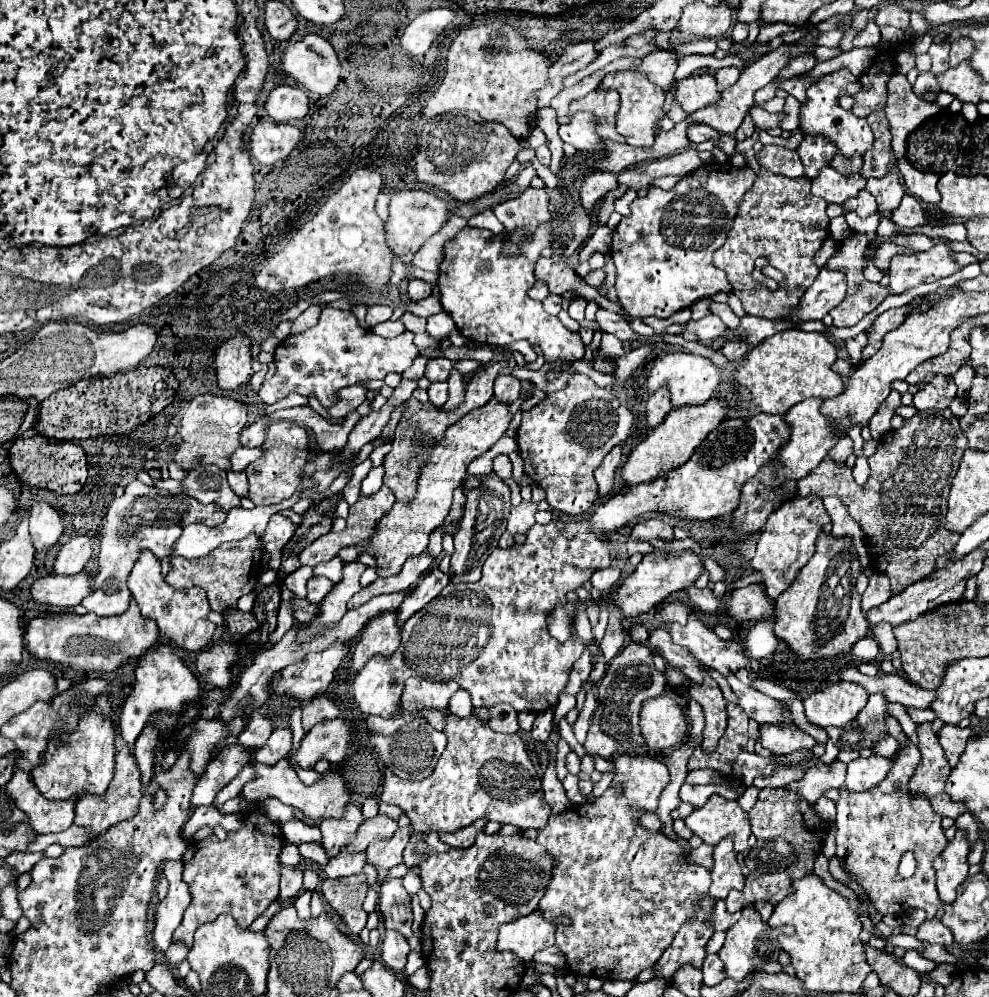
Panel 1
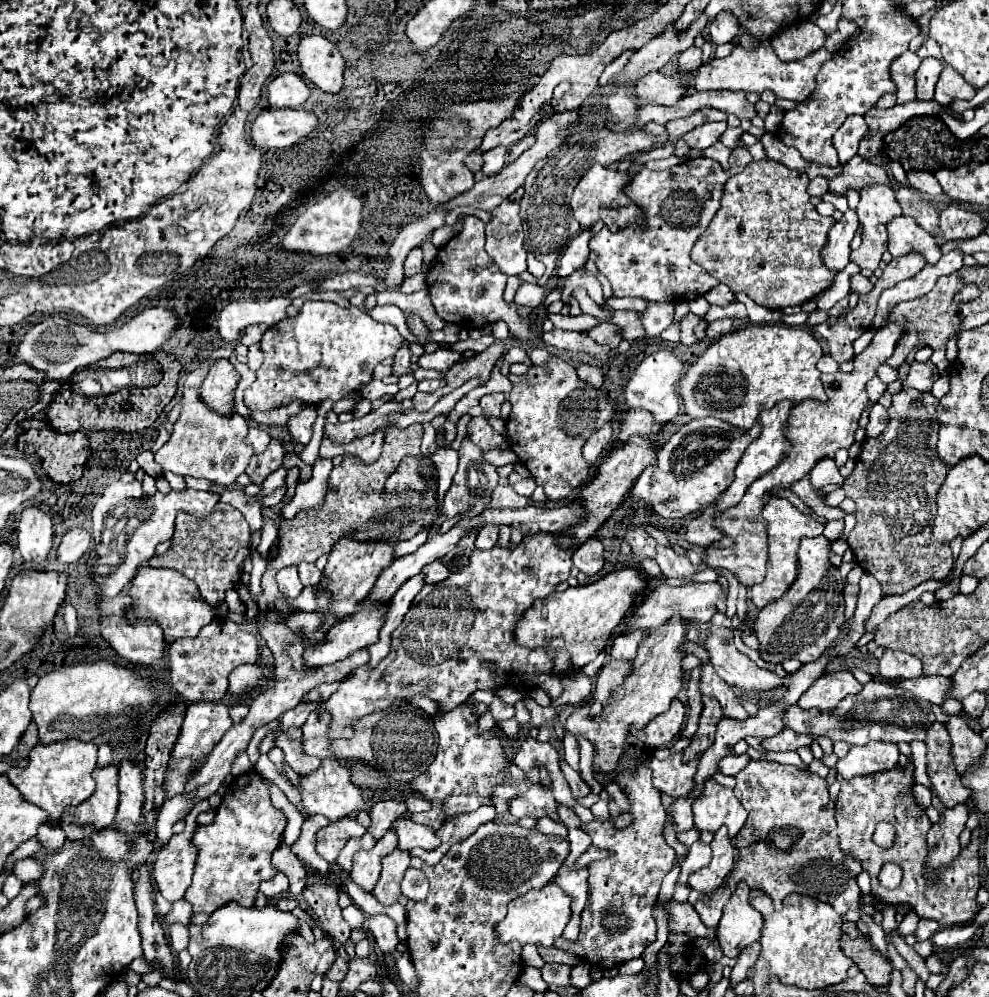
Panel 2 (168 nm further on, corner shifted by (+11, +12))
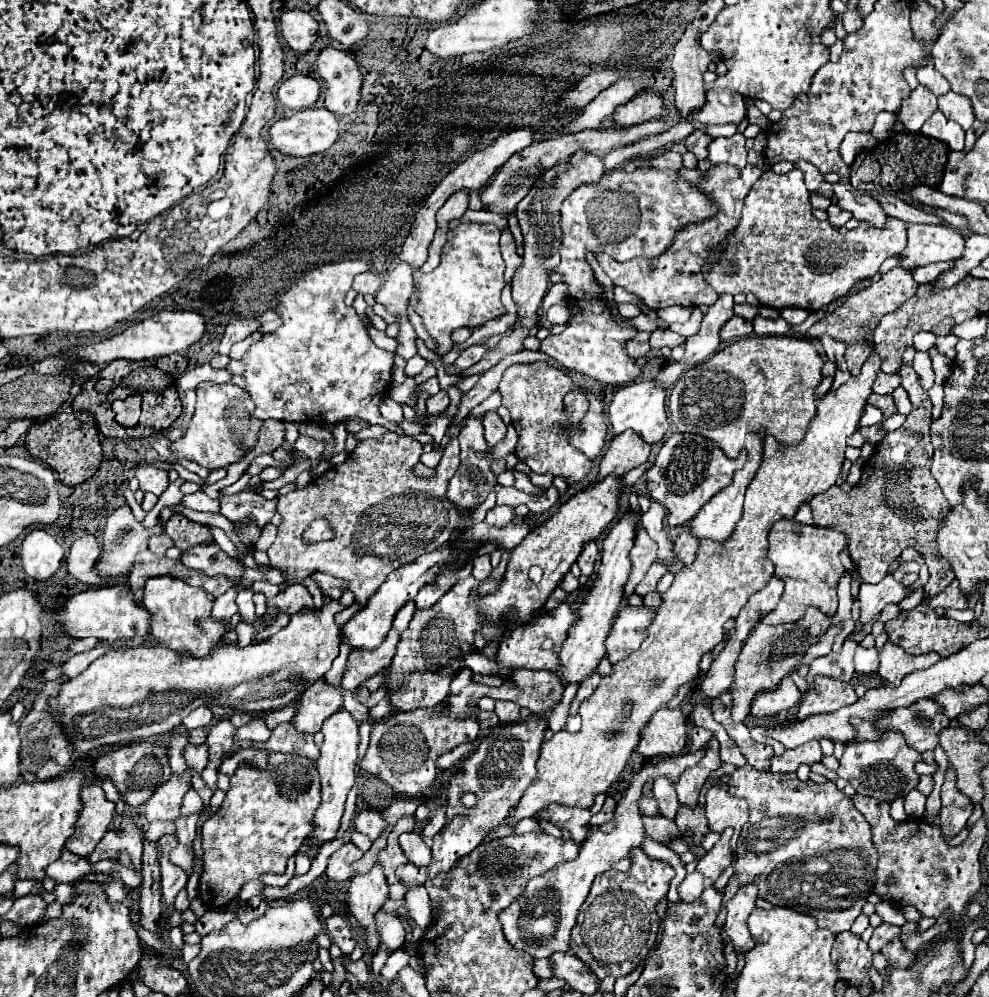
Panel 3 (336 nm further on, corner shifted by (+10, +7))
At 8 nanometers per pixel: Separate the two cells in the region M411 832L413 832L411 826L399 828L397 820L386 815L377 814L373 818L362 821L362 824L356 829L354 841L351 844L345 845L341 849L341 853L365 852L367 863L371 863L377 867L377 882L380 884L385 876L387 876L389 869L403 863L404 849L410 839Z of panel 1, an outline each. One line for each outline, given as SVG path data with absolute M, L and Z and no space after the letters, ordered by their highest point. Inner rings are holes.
M377 814L373 818L364 819L356 829L354 841L345 845L341 853L362 853L377 838L389 838L398 830L397 820L386 815Z
M398 828L389 838L377 838L365 850L367 863L375 865L378 870L378 883L383 882L388 870L403 863L403 853L410 839L413 828Z

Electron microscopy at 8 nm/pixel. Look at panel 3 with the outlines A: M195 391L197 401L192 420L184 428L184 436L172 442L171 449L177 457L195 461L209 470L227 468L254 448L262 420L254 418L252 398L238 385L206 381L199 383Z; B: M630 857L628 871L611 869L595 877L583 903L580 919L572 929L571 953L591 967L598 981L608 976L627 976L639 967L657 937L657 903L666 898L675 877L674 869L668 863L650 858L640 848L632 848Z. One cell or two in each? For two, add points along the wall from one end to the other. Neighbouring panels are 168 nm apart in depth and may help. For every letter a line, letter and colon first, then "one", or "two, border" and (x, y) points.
A: one
B: one

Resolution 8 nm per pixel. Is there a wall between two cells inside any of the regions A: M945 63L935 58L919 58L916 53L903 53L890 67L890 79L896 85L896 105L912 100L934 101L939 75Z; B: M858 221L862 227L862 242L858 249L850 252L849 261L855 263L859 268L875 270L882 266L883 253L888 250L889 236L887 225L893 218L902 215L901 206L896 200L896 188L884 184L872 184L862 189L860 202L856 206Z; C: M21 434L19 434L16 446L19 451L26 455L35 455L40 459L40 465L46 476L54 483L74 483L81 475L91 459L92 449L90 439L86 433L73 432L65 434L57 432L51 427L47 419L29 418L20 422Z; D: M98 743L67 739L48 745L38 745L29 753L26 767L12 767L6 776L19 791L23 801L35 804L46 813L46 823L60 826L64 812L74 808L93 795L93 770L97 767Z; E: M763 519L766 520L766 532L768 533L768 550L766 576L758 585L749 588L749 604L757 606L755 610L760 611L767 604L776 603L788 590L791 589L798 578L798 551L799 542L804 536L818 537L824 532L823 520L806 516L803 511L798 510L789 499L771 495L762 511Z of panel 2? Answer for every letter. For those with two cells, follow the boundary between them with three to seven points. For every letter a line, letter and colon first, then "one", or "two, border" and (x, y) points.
A: two, border (922, 59), (915, 72), (914, 96), (916, 98)
B: one
C: one
D: one
E: one

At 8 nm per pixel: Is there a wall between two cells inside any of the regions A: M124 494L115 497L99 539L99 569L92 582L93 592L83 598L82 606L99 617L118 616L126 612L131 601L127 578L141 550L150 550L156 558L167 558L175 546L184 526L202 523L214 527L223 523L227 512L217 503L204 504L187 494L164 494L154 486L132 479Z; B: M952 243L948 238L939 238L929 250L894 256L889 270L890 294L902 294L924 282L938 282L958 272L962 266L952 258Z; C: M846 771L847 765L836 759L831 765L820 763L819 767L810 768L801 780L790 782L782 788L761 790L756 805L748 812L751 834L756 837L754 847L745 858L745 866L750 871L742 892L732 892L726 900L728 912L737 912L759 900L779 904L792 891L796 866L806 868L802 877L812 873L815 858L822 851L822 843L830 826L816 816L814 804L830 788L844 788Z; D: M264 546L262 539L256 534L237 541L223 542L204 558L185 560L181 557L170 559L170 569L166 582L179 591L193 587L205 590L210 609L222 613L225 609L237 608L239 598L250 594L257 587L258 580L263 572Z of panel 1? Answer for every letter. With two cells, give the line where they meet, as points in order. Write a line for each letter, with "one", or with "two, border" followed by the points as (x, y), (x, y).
A: one
B: one
C: two, border (782, 787), (792, 791), (813, 805)
D: one

